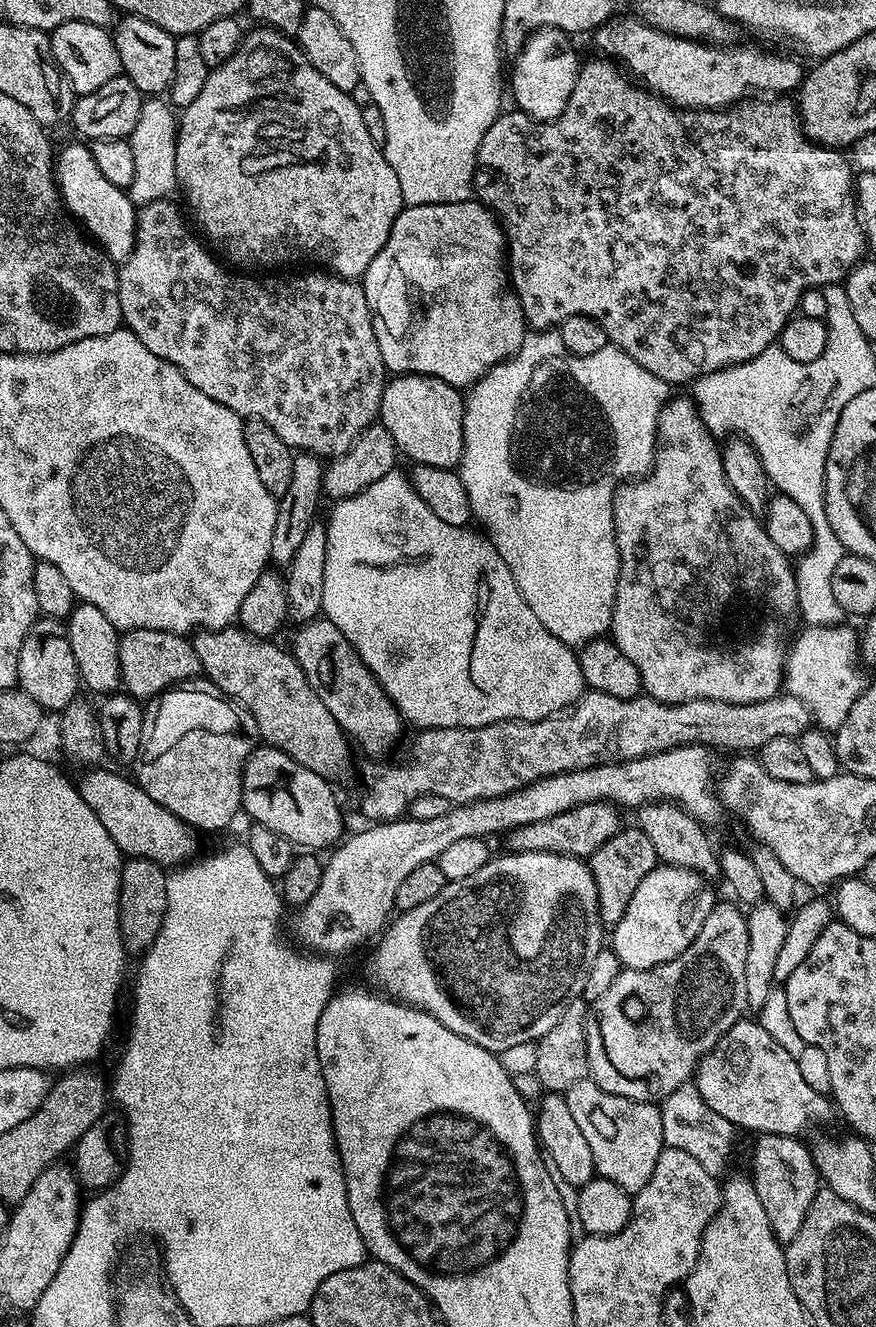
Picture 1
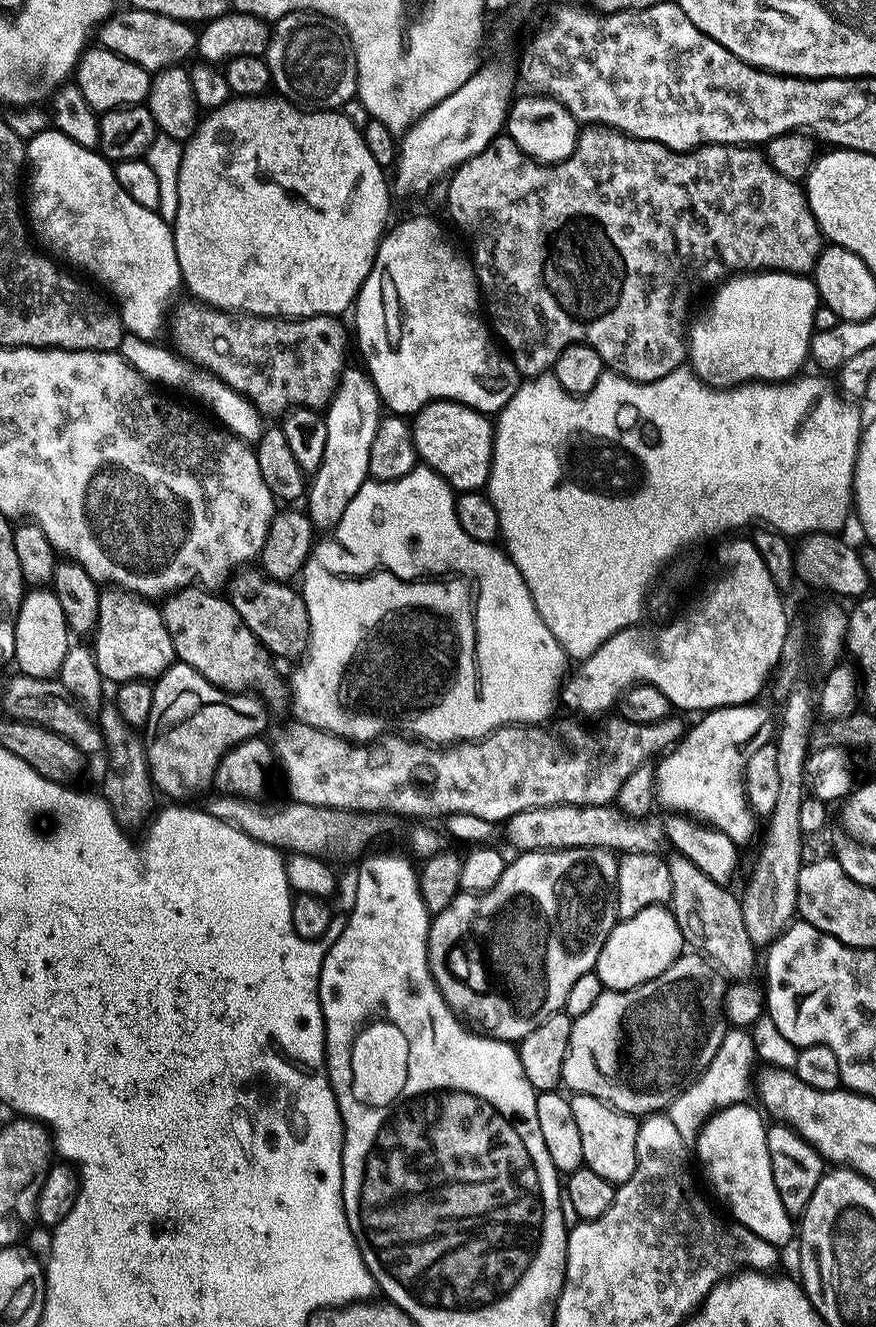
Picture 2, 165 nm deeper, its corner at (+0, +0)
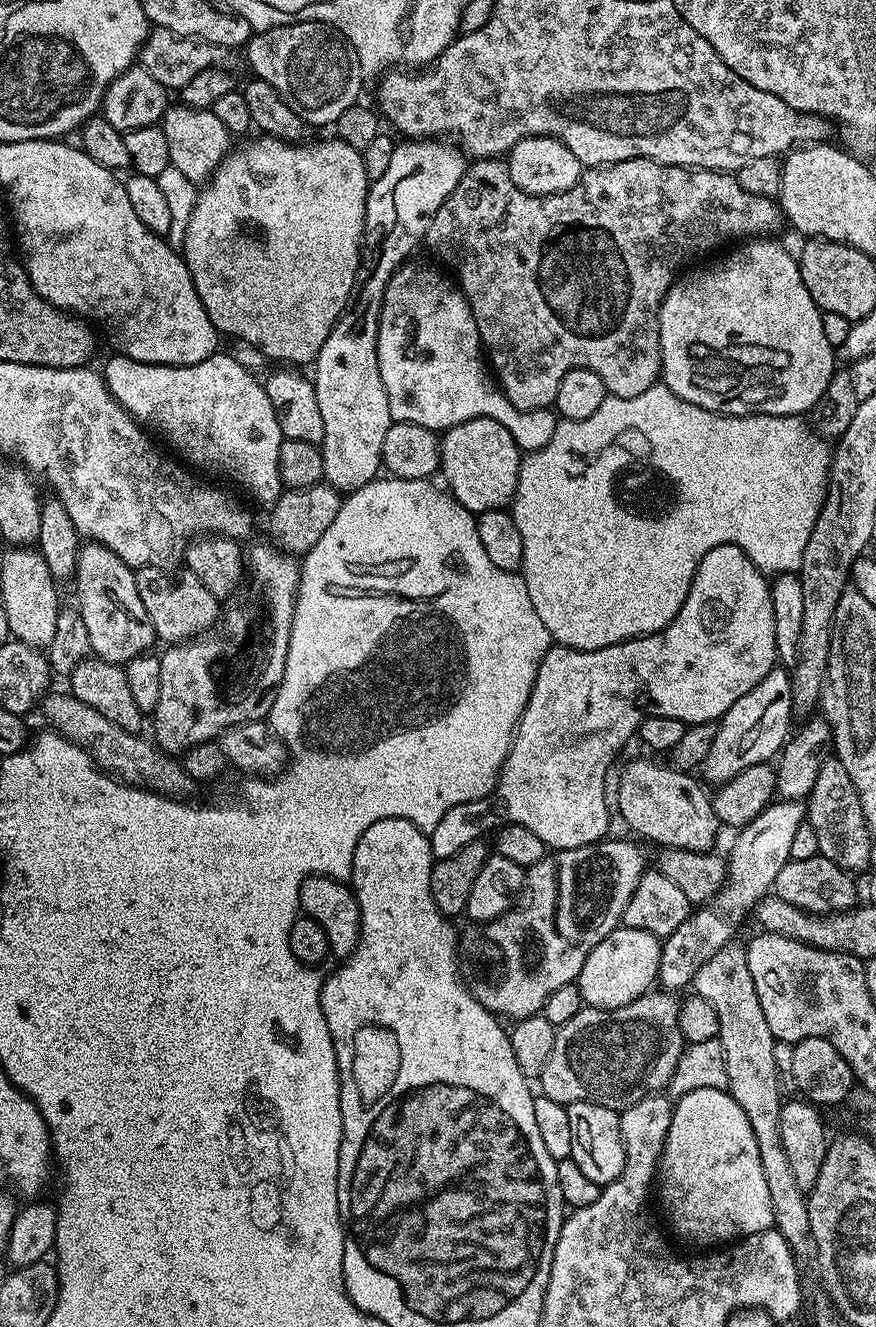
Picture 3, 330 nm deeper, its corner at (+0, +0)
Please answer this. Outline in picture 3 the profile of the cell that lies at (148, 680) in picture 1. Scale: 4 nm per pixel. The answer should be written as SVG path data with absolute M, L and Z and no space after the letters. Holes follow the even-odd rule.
M95 542L81 543L75 584L75 603L82 622L86 622L91 655L95 659L126 666L134 658L145 655L151 644L157 643L150 614L146 614L146 606L142 606L142 598L138 595L136 573L129 564L122 562L122 558L118 558L118 554L114 554L114 550Z

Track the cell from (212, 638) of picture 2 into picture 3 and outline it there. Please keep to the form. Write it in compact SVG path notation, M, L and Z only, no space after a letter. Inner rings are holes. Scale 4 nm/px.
M160 566L135 569L138 595L142 598L142 606L146 606L146 614L150 614L157 641L164 646L183 644L185 640L215 629L222 616L217 596L210 594L190 571L181 571L177 580L164 572L167 571Z

